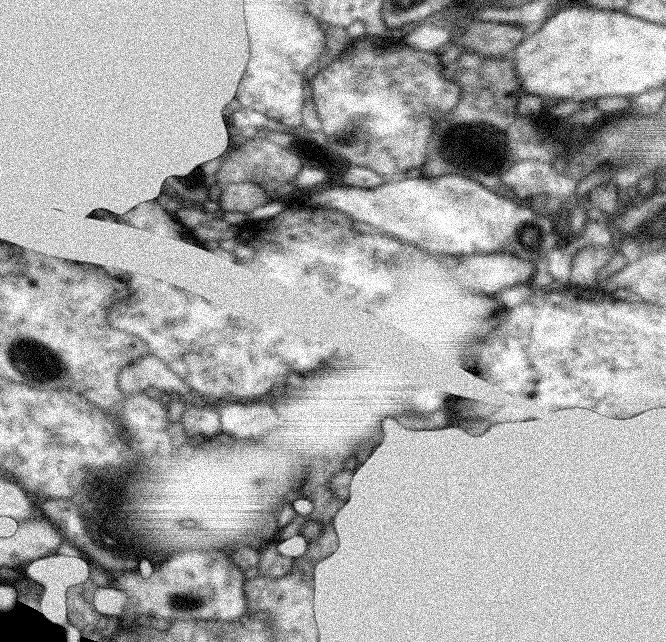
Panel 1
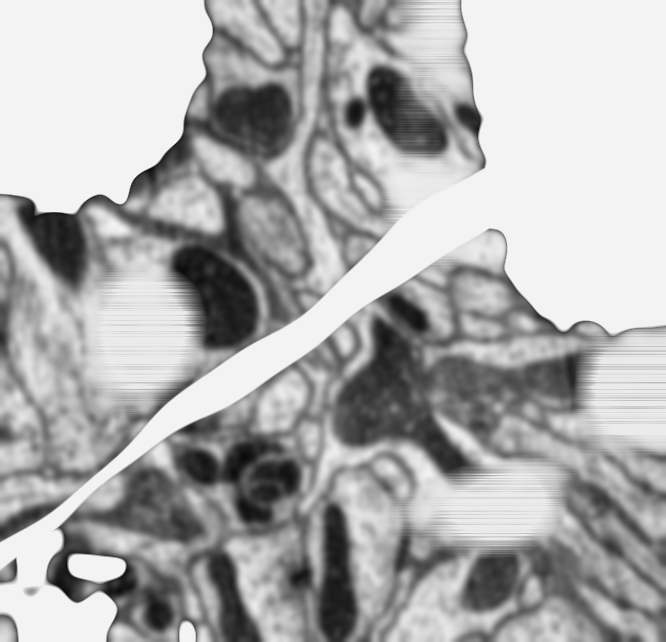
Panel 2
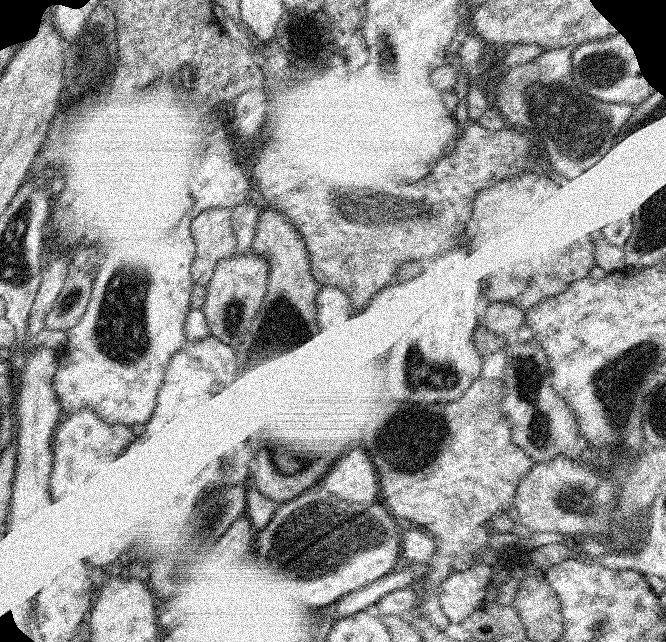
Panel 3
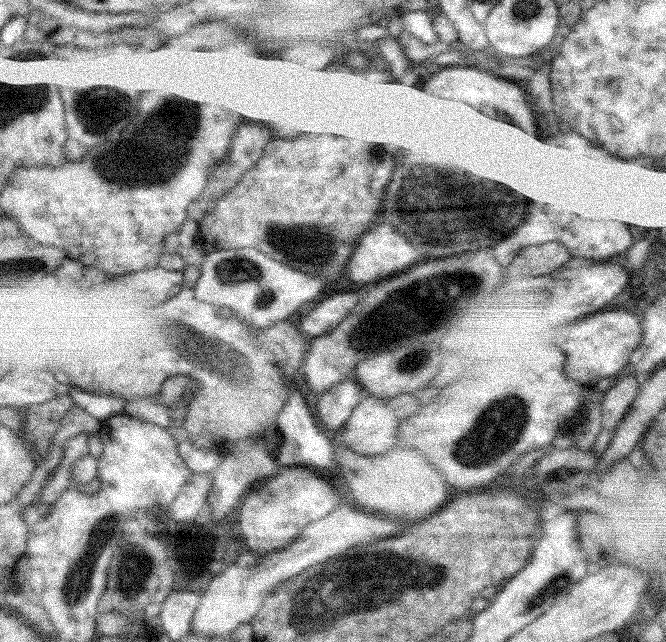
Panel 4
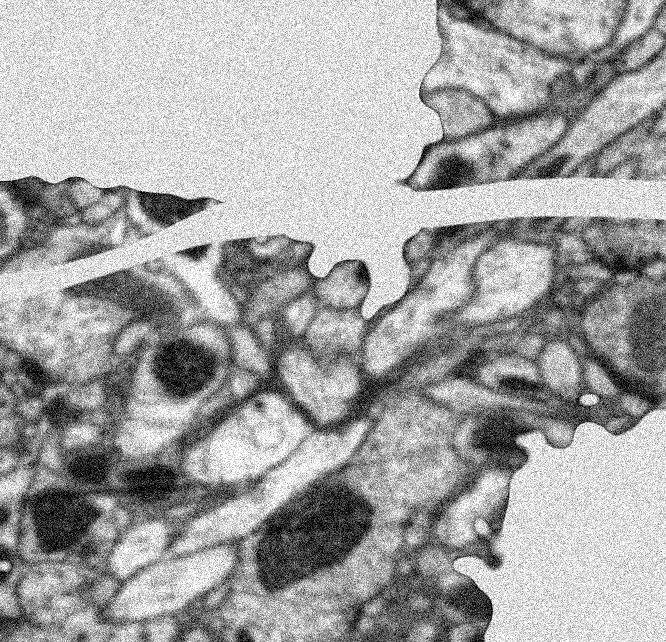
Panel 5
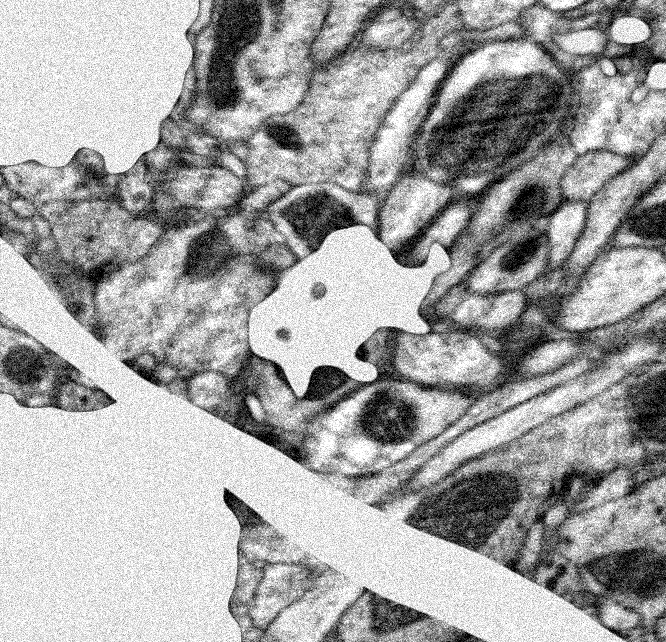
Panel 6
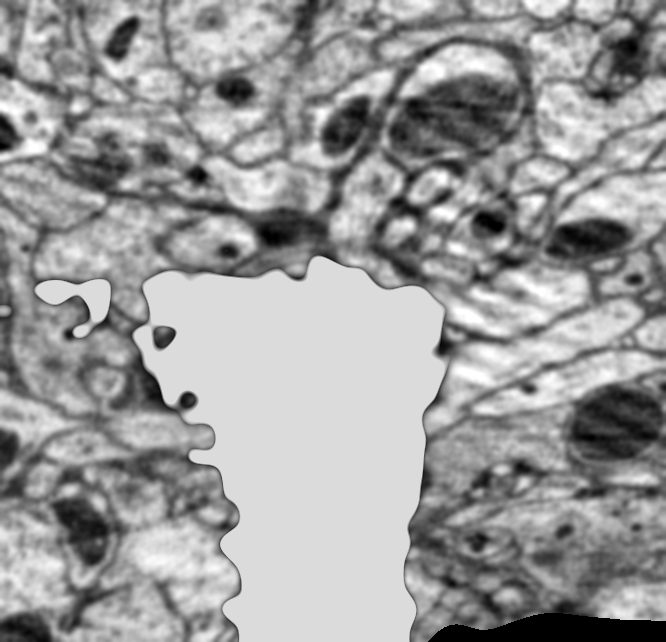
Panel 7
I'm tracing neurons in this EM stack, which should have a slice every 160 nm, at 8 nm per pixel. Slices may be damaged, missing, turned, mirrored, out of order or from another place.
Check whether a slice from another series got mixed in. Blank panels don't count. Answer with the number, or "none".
1

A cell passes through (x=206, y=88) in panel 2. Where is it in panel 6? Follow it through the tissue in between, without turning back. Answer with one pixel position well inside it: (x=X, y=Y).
(x=589, y=173)

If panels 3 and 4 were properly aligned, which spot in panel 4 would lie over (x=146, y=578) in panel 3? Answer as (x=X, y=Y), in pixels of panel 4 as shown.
(x=615, y=274)

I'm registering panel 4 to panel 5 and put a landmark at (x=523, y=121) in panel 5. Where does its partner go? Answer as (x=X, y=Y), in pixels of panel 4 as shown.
(x=596, y=258)

